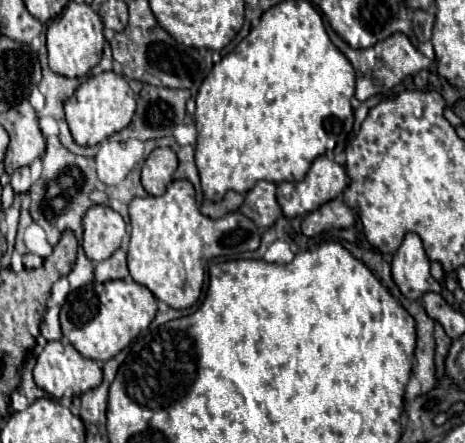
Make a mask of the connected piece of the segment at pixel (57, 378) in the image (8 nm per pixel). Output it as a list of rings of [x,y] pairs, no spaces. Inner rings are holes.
[[[48,341],[44,351],[38,355],[34,367],[34,381],[40,389],[50,393],[56,399],[74,397],[86,393],[102,383],[102,369],[92,359],[84,359],[68,341]]]

